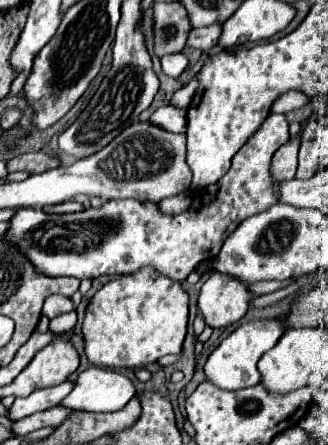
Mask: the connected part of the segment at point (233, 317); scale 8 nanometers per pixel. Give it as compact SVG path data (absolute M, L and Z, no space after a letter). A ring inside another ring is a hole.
M219 271L203 283L199 293L199 315L211 329L223 329L237 323L249 307L251 293L241 281L223 277Z

